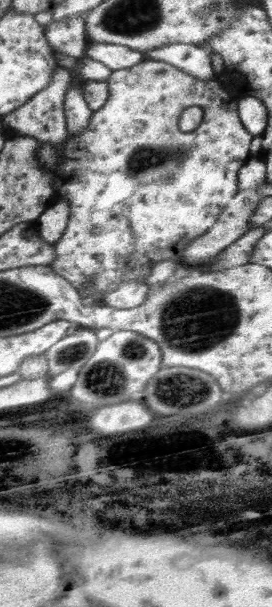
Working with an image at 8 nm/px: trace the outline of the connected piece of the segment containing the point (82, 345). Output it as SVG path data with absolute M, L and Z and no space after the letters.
M79 327L72 335L62 337L46 351L48 377L51 379L59 373L65 373L69 367L77 367L81 371L100 347L96 338L96 330L91 327Z

